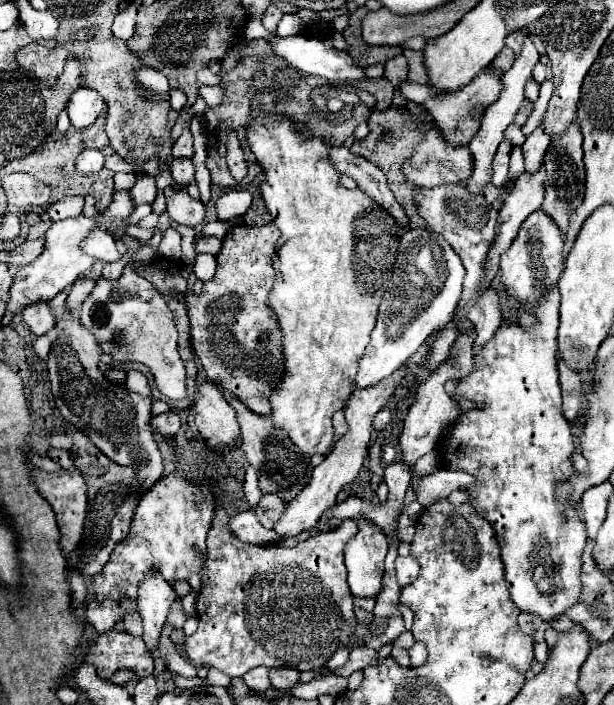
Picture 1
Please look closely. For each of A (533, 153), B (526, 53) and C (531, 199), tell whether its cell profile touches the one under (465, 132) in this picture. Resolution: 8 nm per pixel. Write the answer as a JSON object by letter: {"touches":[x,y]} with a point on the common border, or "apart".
{"A":"apart","B":{"touches":[485,110]},"C":"apart"}

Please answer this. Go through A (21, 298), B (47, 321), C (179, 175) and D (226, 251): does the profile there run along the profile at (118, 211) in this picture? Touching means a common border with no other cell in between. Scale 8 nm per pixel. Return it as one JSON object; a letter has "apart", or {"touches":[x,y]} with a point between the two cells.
{"A":{"touches":[112,220]},"B":"apart","C":"apart","D":"apart"}

